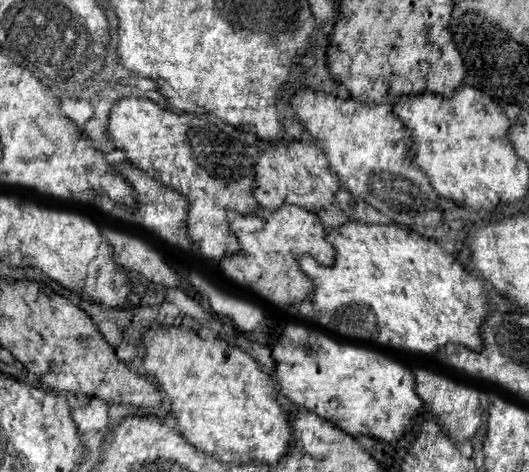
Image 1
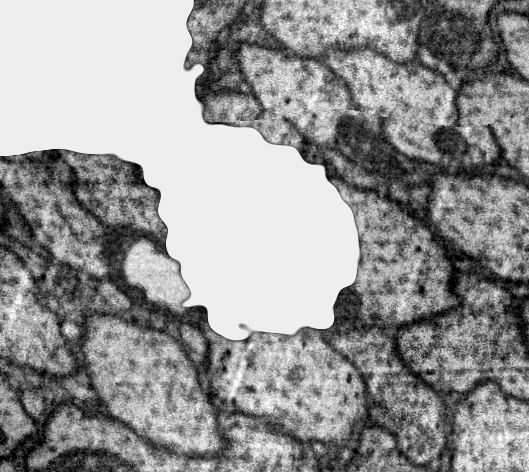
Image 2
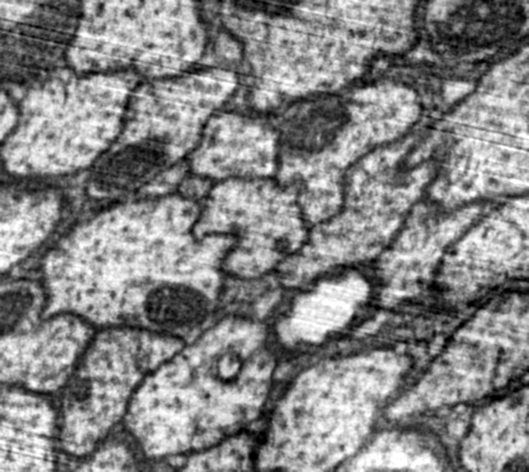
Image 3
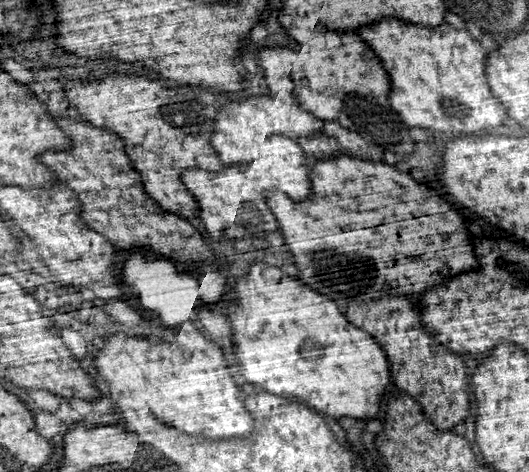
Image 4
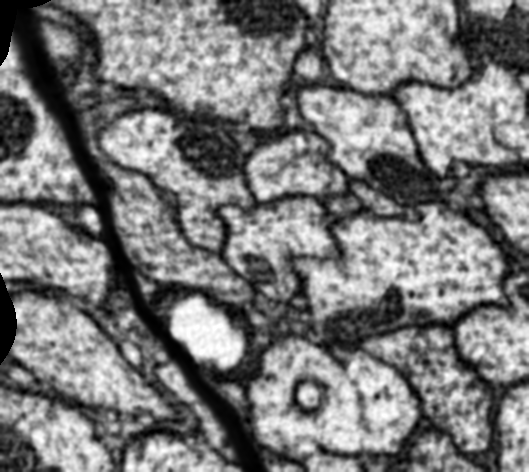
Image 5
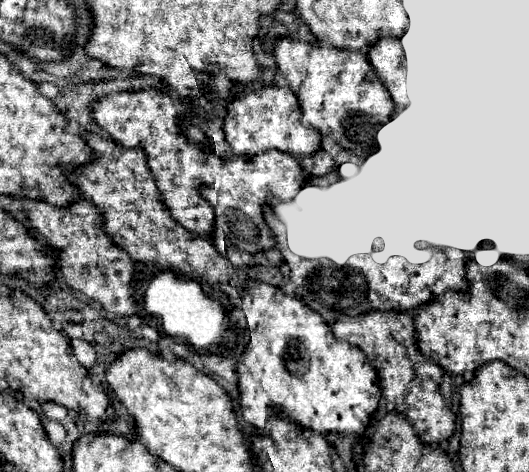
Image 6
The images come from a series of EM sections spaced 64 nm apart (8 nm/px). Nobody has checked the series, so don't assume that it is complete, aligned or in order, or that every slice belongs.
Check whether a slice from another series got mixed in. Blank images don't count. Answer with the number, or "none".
none

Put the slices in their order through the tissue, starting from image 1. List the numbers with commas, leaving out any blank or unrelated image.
1, 3, 5, 6, 4, 2

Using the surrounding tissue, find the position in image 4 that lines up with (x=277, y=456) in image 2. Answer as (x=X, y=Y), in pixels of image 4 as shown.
(x=298, y=431)

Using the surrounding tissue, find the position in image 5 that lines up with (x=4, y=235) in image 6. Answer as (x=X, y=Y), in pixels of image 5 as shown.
(x=39, y=236)

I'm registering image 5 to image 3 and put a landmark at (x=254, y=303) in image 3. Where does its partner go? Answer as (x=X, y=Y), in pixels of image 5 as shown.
(x=285, y=330)

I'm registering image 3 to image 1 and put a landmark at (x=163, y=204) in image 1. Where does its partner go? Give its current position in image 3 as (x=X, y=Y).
(x=357, y=183)

